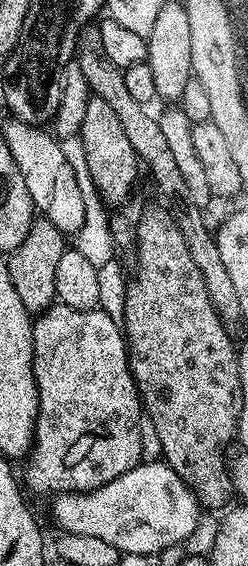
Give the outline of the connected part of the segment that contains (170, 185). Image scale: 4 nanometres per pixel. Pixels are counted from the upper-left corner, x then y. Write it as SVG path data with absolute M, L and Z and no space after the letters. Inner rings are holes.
M87 26L82 29L76 49L77 60L77 71L84 74L91 93L104 98L104 102L108 102L108 106L112 106L116 118L120 118L120 126L124 126L124 134L128 134L128 142L132 142L132 150L136 150L139 161L145 166L145 169L147 166L150 170L151 176L158 183L159 190L163 192L163 197L167 201L171 200L173 196L186 198L190 191L184 178L180 178L176 158L172 158L172 150L168 150L168 141L164 139L164 133L160 130L155 113L150 113L151 109L147 105L136 102L136 98L132 98L132 94L129 93L124 83L122 68L112 63L108 54L104 54L104 46L100 42L100 30L96 26Z

